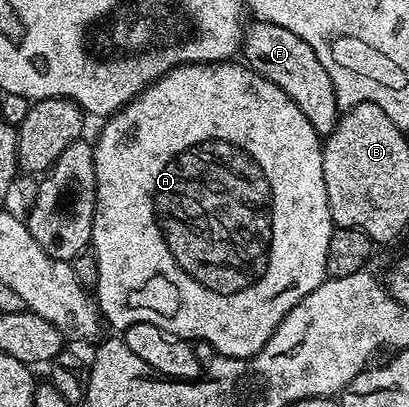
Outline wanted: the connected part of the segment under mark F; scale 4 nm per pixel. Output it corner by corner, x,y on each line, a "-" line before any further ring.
261,21
259,26
260,36
253,36
250,30
243,33
243,45
240,49
243,61
254,72
284,90
304,112
319,135
329,135
338,124
340,109
336,102
335,87
332,86
332,80
316,52
299,35
273,21

